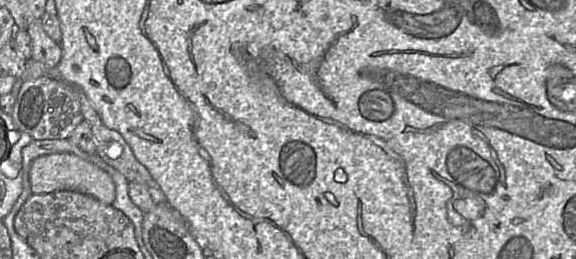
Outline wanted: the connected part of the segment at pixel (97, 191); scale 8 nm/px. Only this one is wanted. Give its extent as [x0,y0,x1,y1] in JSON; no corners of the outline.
[30,153,116,205]

